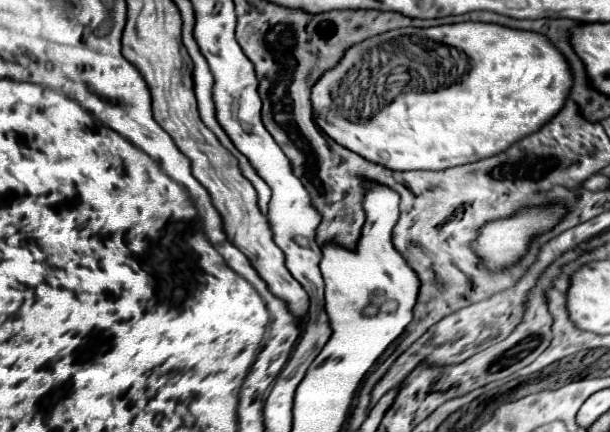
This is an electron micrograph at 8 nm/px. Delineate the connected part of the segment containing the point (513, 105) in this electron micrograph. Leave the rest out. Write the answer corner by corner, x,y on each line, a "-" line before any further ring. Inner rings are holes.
455,23
455,25
437,25
437,27
427,27
427,29
417,29
417,27
407,27
407,29
395,29
387,31
381,35
375,35
371,39
365,39
357,45
353,45
343,59
327,71
317,85
311,91
311,101
313,101
313,115
317,125
339,145
355,151
357,155
365,157
367,161
379,163
387,169
393,171
411,171
411,169
447,169
447,167
457,167
465,163
475,163
479,159
493,157
495,153
501,153
503,149
509,149
519,137
527,137
527,133
535,133
535,129
541,129
559,109
565,105
569,91
573,87
573,73
571,65
565,59
565,55
543,35
535,31
521,31
521,29
511,29
495,23

